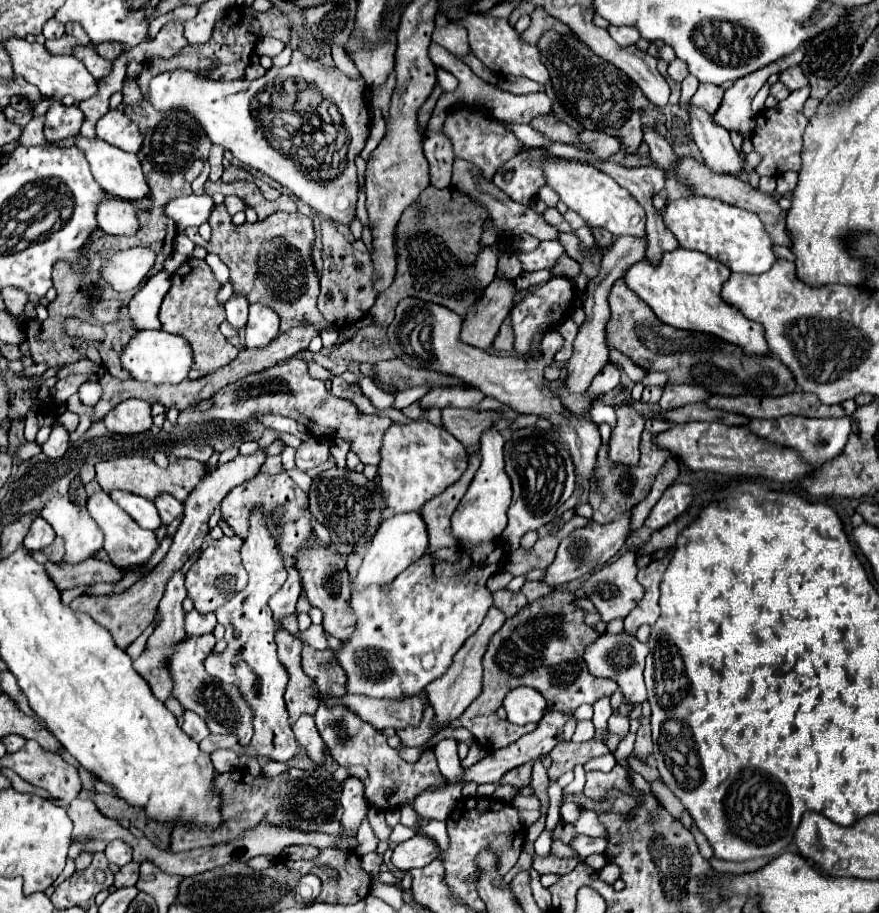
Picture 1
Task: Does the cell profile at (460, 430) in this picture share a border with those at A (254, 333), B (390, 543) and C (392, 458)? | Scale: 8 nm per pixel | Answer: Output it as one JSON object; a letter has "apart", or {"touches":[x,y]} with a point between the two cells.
{"A":"apart","B":"apart","C":{"touches":[453,436]}}

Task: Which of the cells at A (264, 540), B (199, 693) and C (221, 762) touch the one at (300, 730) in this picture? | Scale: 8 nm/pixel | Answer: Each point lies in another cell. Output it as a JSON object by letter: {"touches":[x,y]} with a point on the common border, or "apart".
{"A":{"touches":[294,735]},"B":"apart","C":"apart"}

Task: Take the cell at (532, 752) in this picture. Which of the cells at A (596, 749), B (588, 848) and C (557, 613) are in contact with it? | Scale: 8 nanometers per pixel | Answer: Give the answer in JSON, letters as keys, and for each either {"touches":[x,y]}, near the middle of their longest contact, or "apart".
{"A":{"touches":[555,746]},"B":"apart","C":{"touches":[515,740]}}

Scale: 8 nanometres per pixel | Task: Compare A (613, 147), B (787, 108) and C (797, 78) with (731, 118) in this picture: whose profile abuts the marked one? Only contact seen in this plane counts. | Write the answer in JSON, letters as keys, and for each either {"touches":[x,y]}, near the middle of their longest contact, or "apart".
{"A":"apart","B":{"touches":[754,126]},"C":{"touches":[788,68]}}

